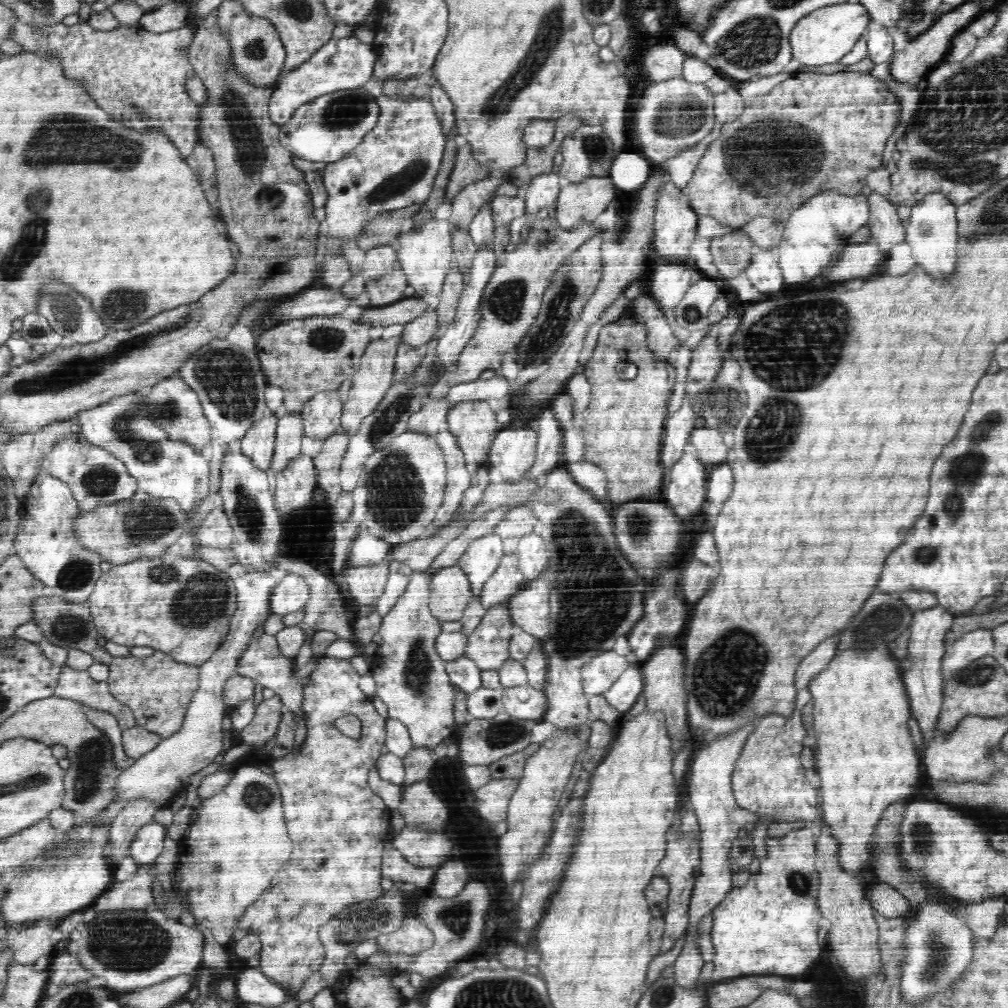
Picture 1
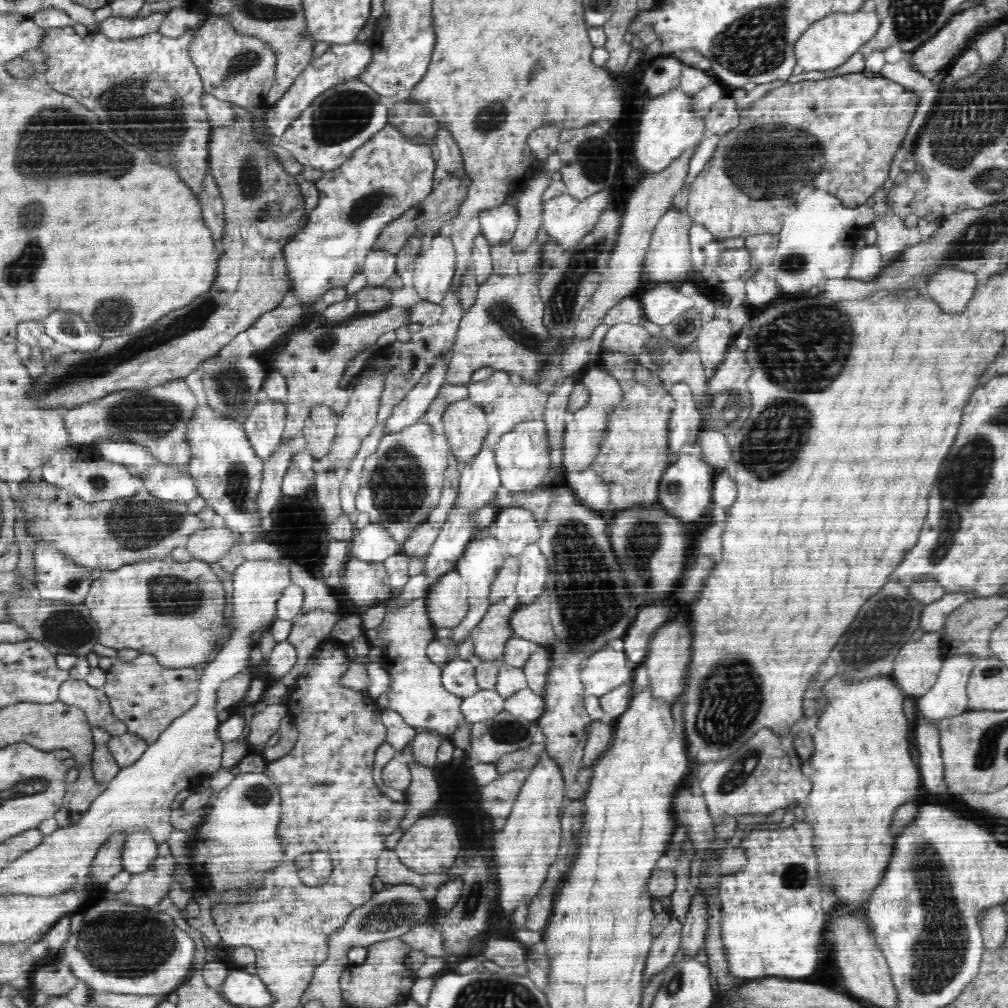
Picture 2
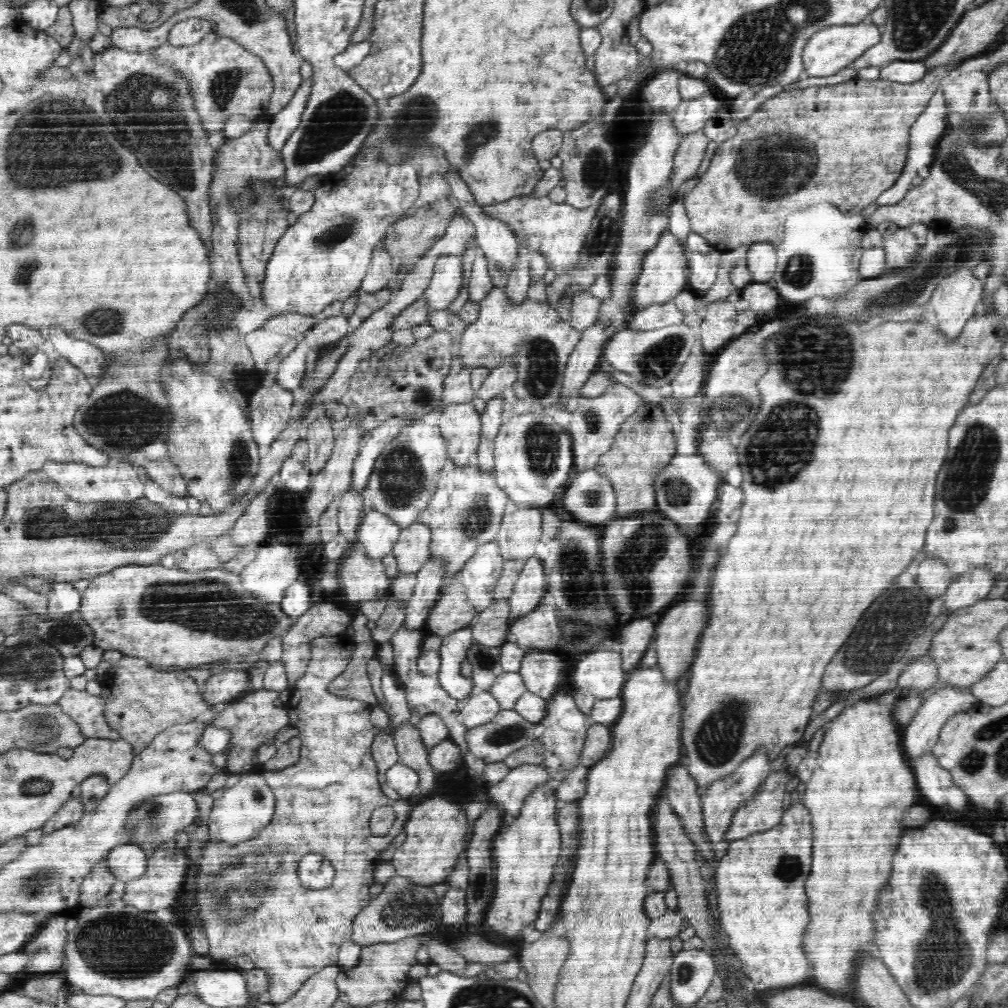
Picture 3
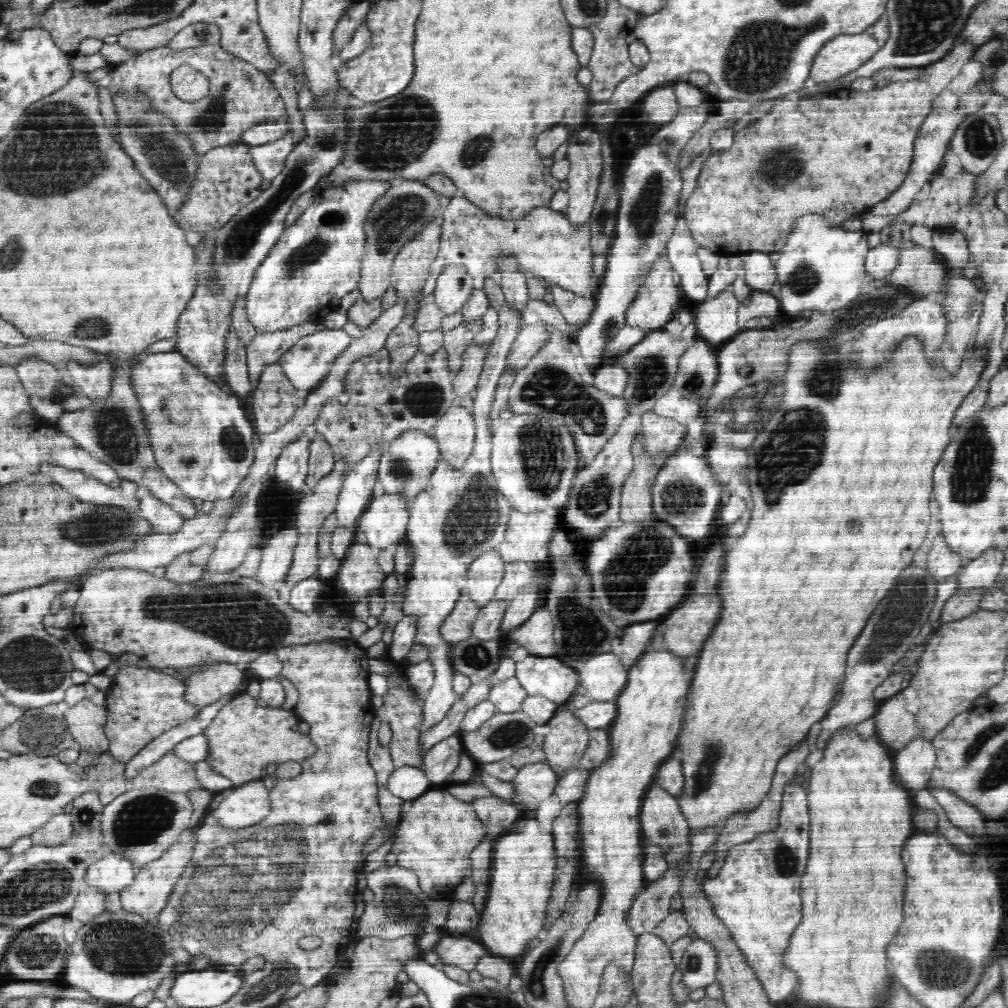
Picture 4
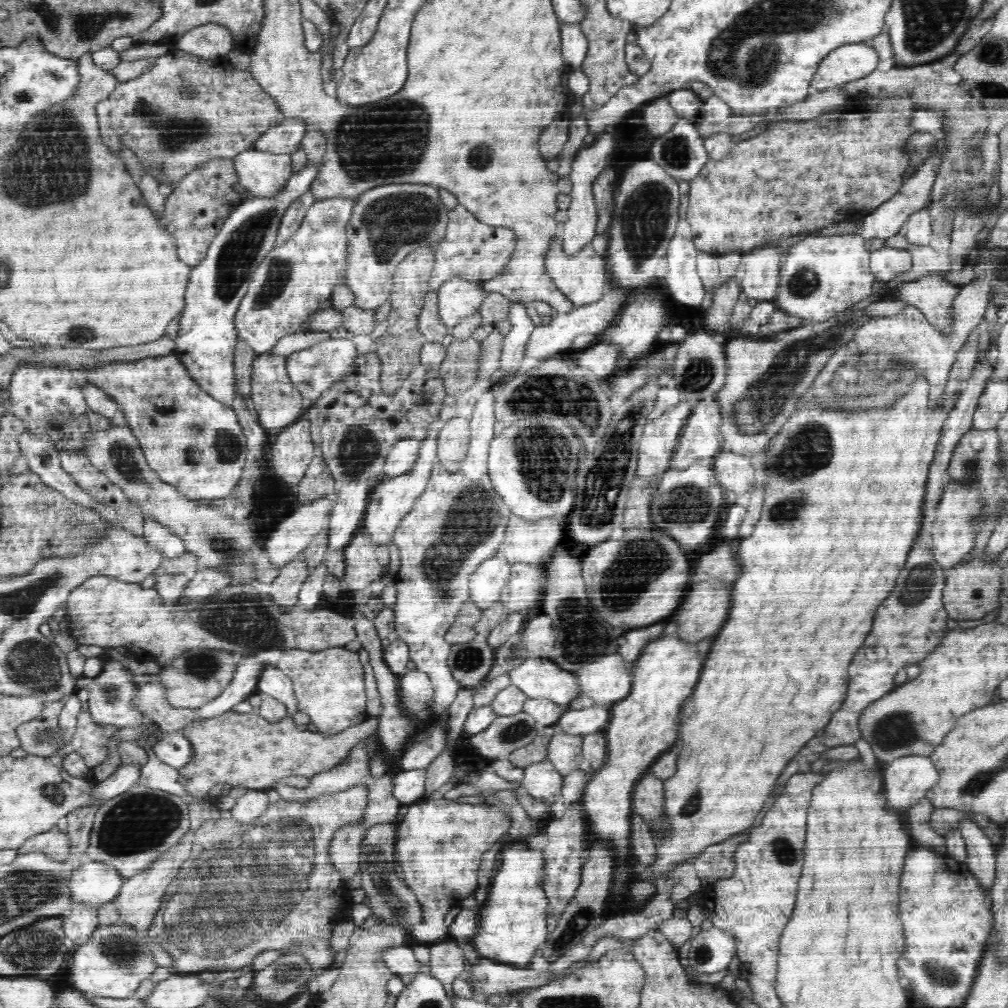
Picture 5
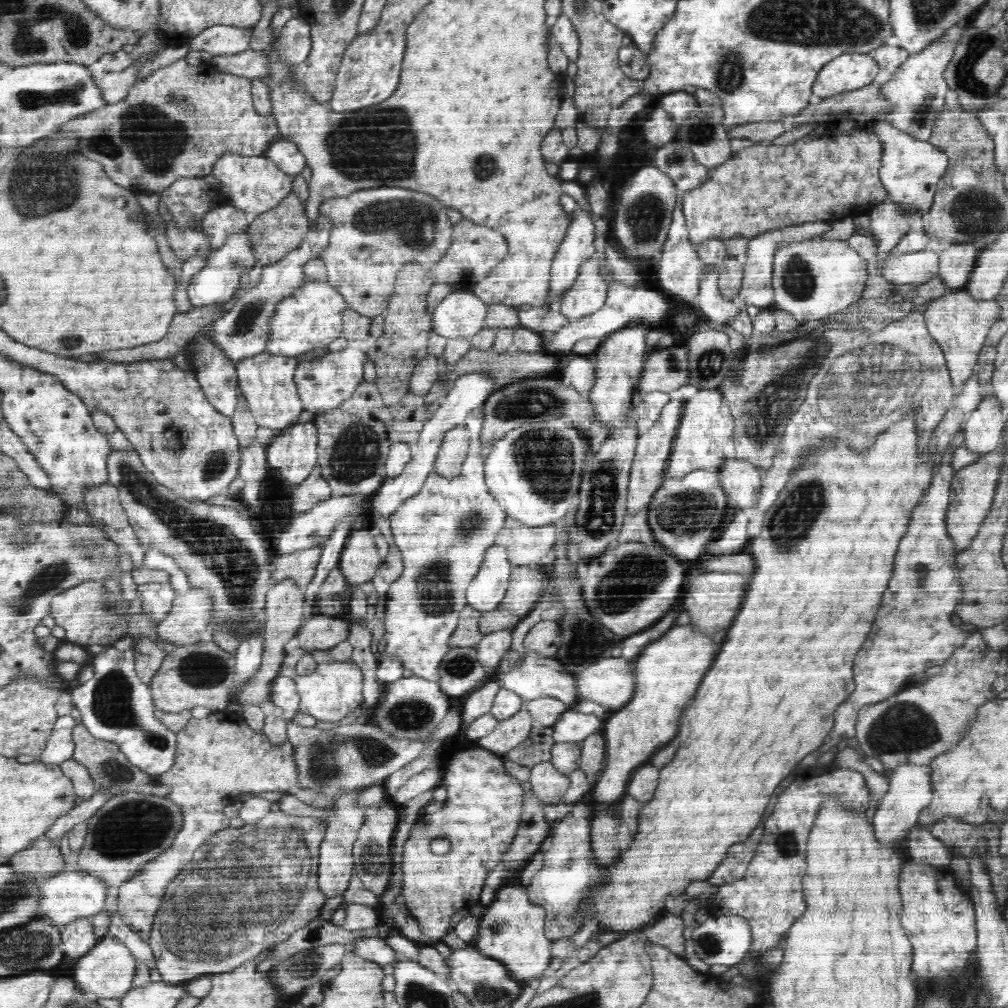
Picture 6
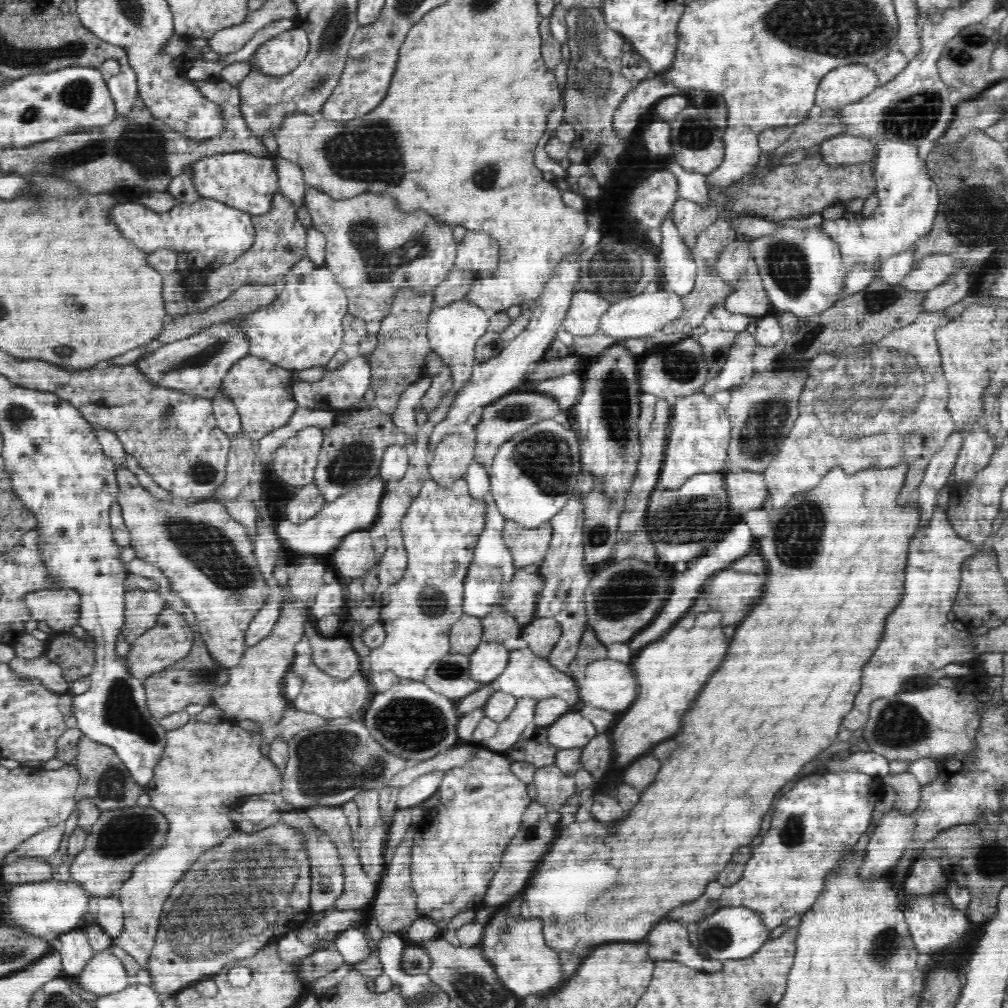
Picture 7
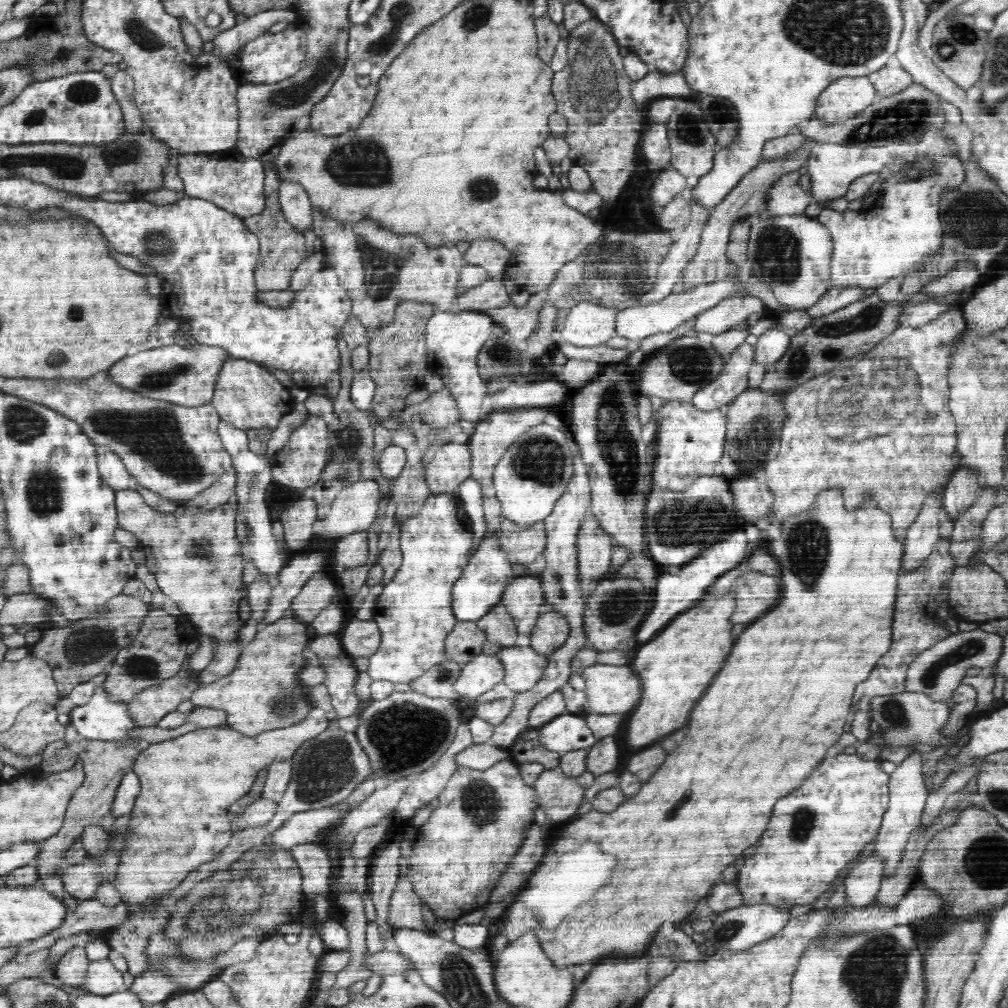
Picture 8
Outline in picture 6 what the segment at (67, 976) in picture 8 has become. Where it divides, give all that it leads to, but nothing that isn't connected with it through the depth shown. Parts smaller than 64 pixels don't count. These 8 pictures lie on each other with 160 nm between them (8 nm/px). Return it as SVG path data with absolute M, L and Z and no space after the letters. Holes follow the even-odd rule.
M88 917L76 918L74 922L65 925L64 931L61 932L61 939L63 954L68 956L72 962L84 956L98 942Z

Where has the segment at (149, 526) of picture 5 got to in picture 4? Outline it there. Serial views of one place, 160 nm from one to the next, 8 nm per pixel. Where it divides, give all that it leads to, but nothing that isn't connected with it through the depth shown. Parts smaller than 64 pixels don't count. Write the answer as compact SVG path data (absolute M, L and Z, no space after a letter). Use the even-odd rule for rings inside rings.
M146 490L141 501L143 516L154 522L155 532L158 534L174 534L182 528L185 521L178 512L172 510L171 504L164 504Z

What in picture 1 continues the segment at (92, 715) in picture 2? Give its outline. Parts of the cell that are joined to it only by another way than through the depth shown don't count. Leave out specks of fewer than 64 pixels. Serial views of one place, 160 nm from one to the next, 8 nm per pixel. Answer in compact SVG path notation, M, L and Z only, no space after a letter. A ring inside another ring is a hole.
M64 664L61 669L61 674L56 684L56 690L54 690L55 696L58 698L66 698L74 701L78 701L81 704L85 704L87 708L92 710L99 710L100 712L109 712L116 717L118 726L123 730L128 730L136 726L135 716L132 709L128 706L124 706L111 692L107 681L94 681L90 677L88 671L76 671L67 664Z

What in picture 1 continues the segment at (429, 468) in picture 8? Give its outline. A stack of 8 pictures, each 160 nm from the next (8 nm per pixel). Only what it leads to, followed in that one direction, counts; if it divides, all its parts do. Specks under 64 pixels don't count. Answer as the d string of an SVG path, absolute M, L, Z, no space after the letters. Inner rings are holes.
M467 401L450 407L447 428L455 434L465 462L480 464L488 459L492 440L500 430L488 402Z

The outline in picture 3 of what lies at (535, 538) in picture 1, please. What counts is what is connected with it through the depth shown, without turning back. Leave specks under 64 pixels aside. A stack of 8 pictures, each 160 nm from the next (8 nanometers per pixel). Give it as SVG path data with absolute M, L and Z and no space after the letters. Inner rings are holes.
M528 558L516 581L512 595L507 599L511 607L511 623L536 609L546 594L546 580L542 562L538 558Z

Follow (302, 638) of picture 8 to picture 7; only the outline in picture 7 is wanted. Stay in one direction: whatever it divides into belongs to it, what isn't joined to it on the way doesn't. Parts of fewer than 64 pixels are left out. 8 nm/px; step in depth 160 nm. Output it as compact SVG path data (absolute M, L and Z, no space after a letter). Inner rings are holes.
M285 600L281 606L280 619L272 633L247 648L241 655L239 666L228 672L228 683L211 692L211 702L224 711L224 716L228 720L252 720L262 726L281 721L282 712L292 706L284 697L283 682L297 654L294 647L305 636L309 623L308 615L299 605Z

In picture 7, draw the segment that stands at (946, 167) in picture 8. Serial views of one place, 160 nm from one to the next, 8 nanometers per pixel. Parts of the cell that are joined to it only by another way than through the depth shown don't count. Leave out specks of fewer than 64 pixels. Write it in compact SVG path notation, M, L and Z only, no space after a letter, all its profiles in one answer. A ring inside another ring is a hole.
M846 133L831 137L821 145L822 159L833 167L861 165L876 162L873 175L876 176L876 189L879 205L869 218L853 219L845 210L845 205L836 203L826 207L821 213L814 213L800 220L788 221L792 227L806 230L820 227L840 246L844 260L852 258L854 264L874 264L885 262L889 257L905 252L934 226L939 193L936 183L926 173L925 161L918 156L918 148L892 140L872 144L863 137Z

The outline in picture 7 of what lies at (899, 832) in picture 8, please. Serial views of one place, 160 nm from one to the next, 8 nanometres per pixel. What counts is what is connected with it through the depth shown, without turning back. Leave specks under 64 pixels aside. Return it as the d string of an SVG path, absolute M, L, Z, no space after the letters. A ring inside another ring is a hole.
M909 770L900 774L888 773L884 775L881 786L890 786L896 792L893 810L899 810L903 814L910 814L910 812L914 812L918 808L923 786Z

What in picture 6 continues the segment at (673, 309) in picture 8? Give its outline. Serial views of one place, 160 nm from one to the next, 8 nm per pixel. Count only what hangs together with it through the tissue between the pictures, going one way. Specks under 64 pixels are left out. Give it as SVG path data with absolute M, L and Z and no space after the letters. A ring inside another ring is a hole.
M595 232L593 242L595 254L592 258L598 260L601 264L600 273L607 284L607 296L604 306L600 310L596 310L594 314L588 314L588 316L584 316L576 322L566 322L560 330L554 332L555 337L552 341L543 337L543 345L545 346L542 348L542 352L558 356L560 354L571 354L574 343L580 339L594 337L604 340L610 334L614 334L622 328L628 328L630 324L636 324L636 322L637 324L652 324L654 327L667 326L672 315L672 308L668 306L668 300L662 294L654 292L654 290L648 290L648 288L630 288L630 286L616 282L609 276L610 267L604 254L608 241L608 237Z

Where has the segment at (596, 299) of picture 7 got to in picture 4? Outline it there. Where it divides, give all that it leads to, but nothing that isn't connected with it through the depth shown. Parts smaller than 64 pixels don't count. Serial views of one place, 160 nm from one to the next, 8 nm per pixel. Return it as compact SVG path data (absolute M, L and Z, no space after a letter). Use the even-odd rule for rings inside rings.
M464 198L450 199L443 210L441 241L437 258L431 265L430 275L418 297L432 294L436 288L437 278L449 265L461 265L472 277L483 275L491 277L499 285L499 262L501 255L512 257L518 263L518 269L525 276L537 276L548 283L560 285L577 296L595 295L599 283L594 275L593 252L591 245L591 228L588 224L571 224L565 212L541 205L532 208L520 220L508 220L502 216L491 216L484 209L478 208ZM591 290L587 295L586 292Z

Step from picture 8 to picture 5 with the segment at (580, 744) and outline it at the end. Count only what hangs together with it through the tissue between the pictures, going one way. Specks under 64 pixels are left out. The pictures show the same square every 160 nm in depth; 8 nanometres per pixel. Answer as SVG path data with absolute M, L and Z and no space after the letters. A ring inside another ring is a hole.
M592 705L584 709L570 709L558 719L559 730L566 734L588 735L602 731L611 718L610 709Z

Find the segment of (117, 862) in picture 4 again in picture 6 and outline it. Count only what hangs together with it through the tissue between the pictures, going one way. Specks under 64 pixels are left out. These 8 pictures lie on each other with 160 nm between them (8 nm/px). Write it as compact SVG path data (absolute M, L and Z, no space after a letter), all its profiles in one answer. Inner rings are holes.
M67 867L65 870L55 873L52 878L48 878L42 889L39 890L39 895L42 896L42 899L39 900L39 908L42 910L40 919L52 926L65 926L74 922L76 918L94 916L97 912L106 910L104 901L106 900L107 889L108 886L104 885L103 878L94 877L91 873Z

